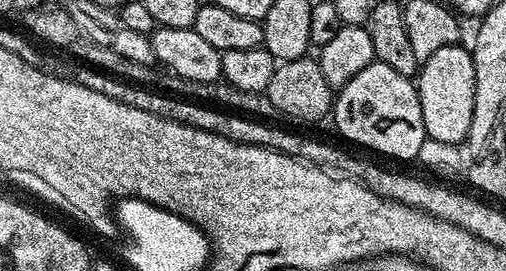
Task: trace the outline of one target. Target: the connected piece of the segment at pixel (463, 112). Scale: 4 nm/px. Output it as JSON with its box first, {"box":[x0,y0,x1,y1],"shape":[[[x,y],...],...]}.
{"box":[416,43,476,145],"shape":[[[456,43],[444,46],[444,50],[436,50],[432,58],[421,61],[420,71],[416,76],[420,114],[424,114],[424,130],[427,137],[436,142],[461,145],[468,134],[468,126],[472,126],[472,106],[476,102],[476,66],[473,51],[469,47],[462,47],[461,43]]]}

